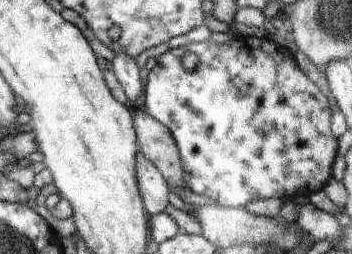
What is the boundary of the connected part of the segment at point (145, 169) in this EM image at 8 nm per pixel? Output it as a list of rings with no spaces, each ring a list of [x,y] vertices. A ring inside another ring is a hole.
[[[139,155],[137,174],[139,191],[146,202],[147,213],[157,215],[165,212],[171,187],[169,183],[165,183],[162,172],[145,155]]]

